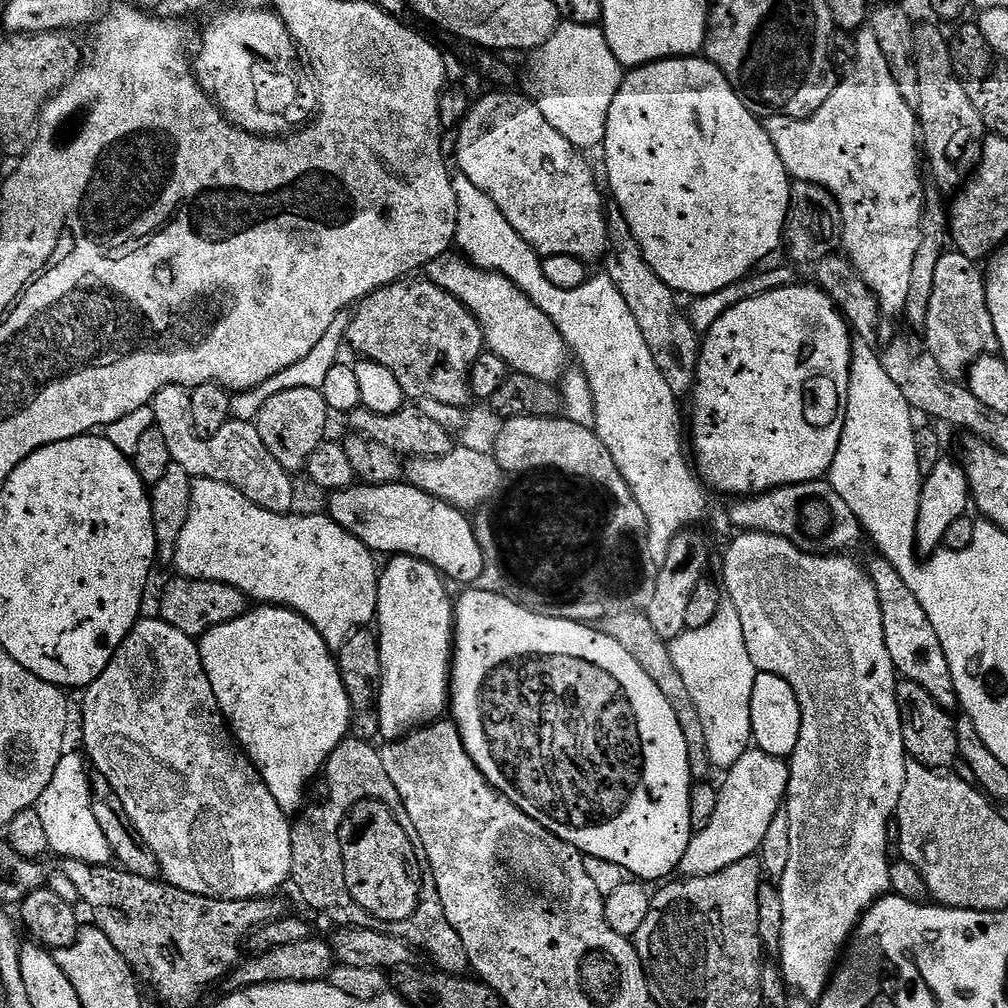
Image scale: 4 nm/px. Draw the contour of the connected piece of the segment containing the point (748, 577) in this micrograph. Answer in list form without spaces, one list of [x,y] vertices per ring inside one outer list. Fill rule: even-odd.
[[[741,531],[736,534],[736,537],[732,540],[732,545],[724,552],[724,580],[722,579],[723,589],[726,591],[727,599],[738,610],[738,618],[742,618],[742,634],[746,638],[746,650],[750,650],[750,658],[754,662],[757,672],[769,672],[770,674],[778,674],[778,678],[782,678],[786,682],[790,682],[790,686],[794,690],[794,694],[798,698],[800,703],[800,737],[798,738],[798,746],[792,751],[790,757],[790,763],[792,763],[792,769],[789,770],[783,759],[778,756],[771,756],[766,754],[758,747],[751,747],[746,754],[742,754],[742,758],[738,758],[738,762],[734,762],[732,768],[727,769],[723,773],[724,781],[719,781],[718,784],[718,806],[714,809],[714,819],[710,821],[710,826],[706,826],[706,830],[695,833],[691,842],[686,846],[686,854],[682,858],[678,872],[681,877],[687,878],[689,876],[713,876],[718,874],[722,870],[726,870],[726,866],[734,866],[734,862],[742,862],[742,858],[747,856],[756,856],[760,851],[762,842],[766,838],[766,830],[770,830],[770,822],[774,822],[774,818],[785,807],[784,795],[788,792],[788,805],[786,805],[786,811],[790,818],[790,862],[786,862],[786,870],[783,875],[778,878],[778,887],[782,894],[782,942],[780,943],[780,950],[778,953],[778,963],[783,969],[784,981],[787,987],[791,989],[797,997],[803,998],[809,1002],[819,1001],[823,996],[825,990],[838,967],[838,961],[841,959],[842,953],[847,949],[852,933],[856,931],[856,927],[860,925],[860,919],[864,917],[865,912],[889,891],[888,883],[892,880],[892,872],[888,869],[888,827],[891,829],[894,824],[894,817],[896,815],[896,807],[900,805],[900,799],[902,798],[902,790],[904,789],[904,783],[906,782],[906,774],[908,773],[908,766],[910,763],[909,757],[904,750],[904,743],[902,742],[902,718],[900,717],[900,707],[898,706],[898,698],[896,697],[896,686],[898,683],[898,673],[894,662],[890,658],[890,650],[886,648],[886,634],[884,633],[884,626],[882,620],[882,606],[880,605],[880,599],[878,598],[878,590],[874,586],[871,575],[867,571],[864,572],[851,560],[851,555],[848,554],[833,554],[830,556],[816,556],[812,552],[802,552],[798,546],[794,546],[786,538],[781,536],[775,536],[774,534],[766,534],[765,532],[745,532]]]

